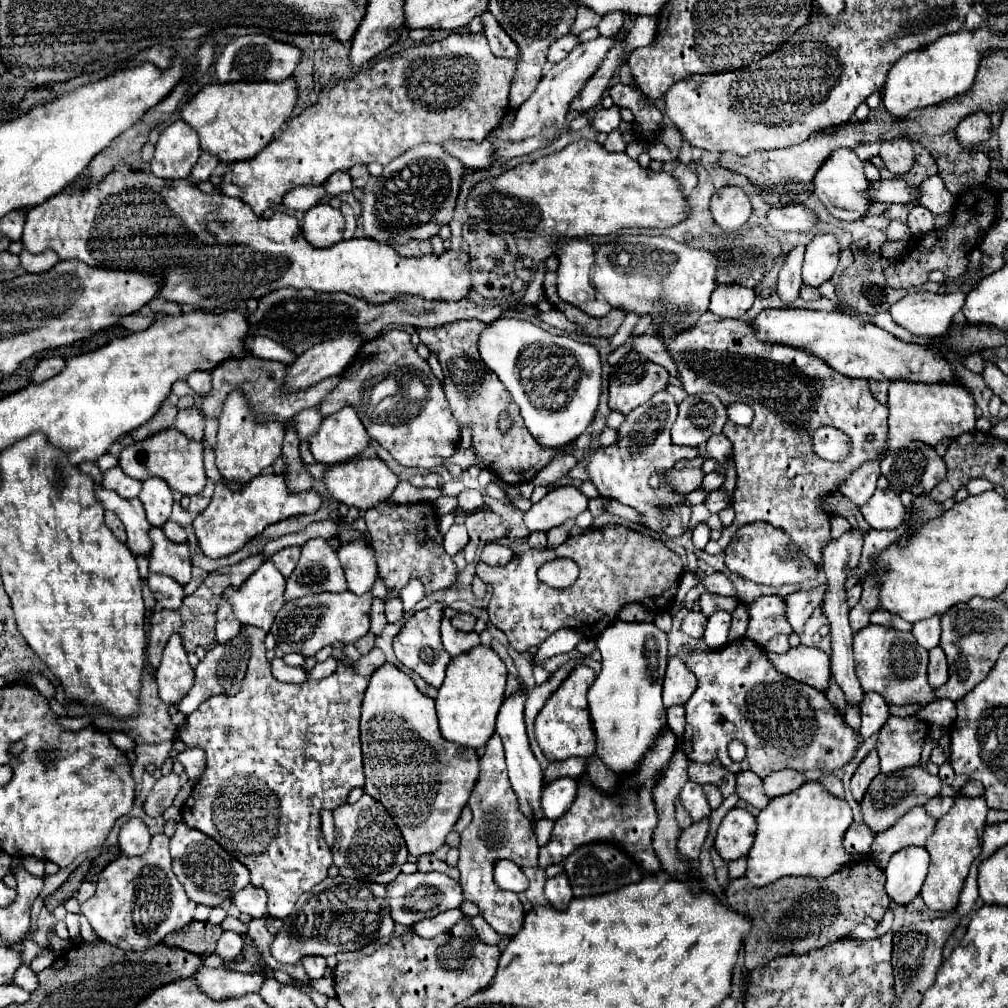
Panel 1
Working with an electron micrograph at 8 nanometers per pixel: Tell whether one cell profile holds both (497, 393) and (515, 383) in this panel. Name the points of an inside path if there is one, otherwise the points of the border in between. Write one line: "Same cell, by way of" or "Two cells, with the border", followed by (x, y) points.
Two cells, with the border (481, 357), (485, 361), (486, 367), (489, 367), (497, 374), (499, 380), (510, 392), (512, 401), (518, 404), (523, 422), (525, 423)

